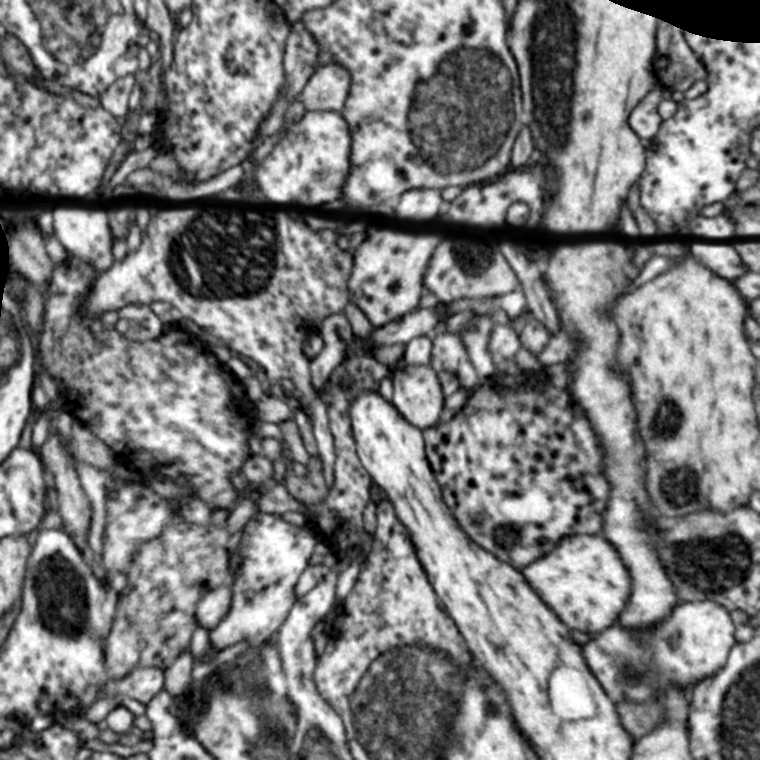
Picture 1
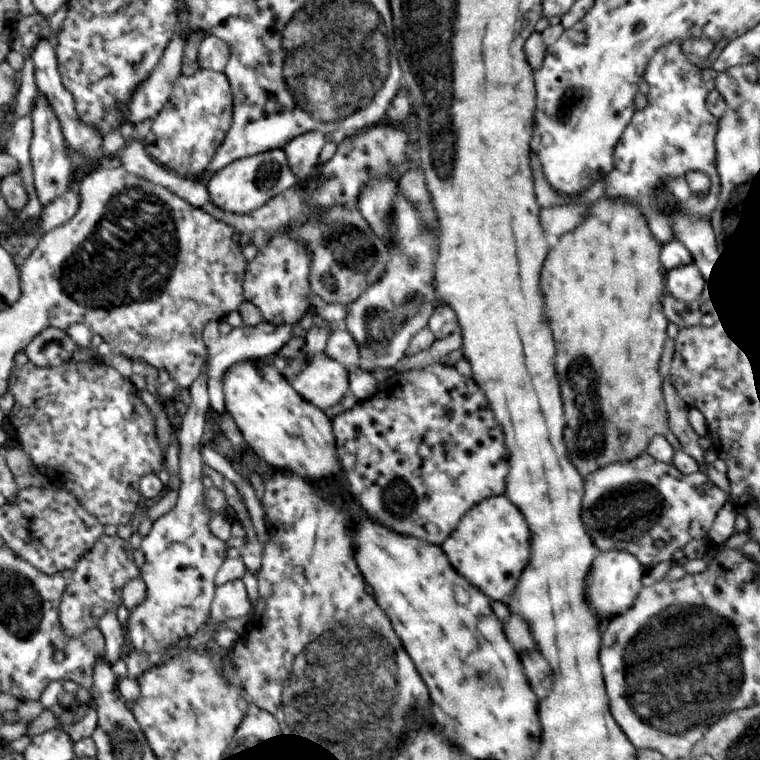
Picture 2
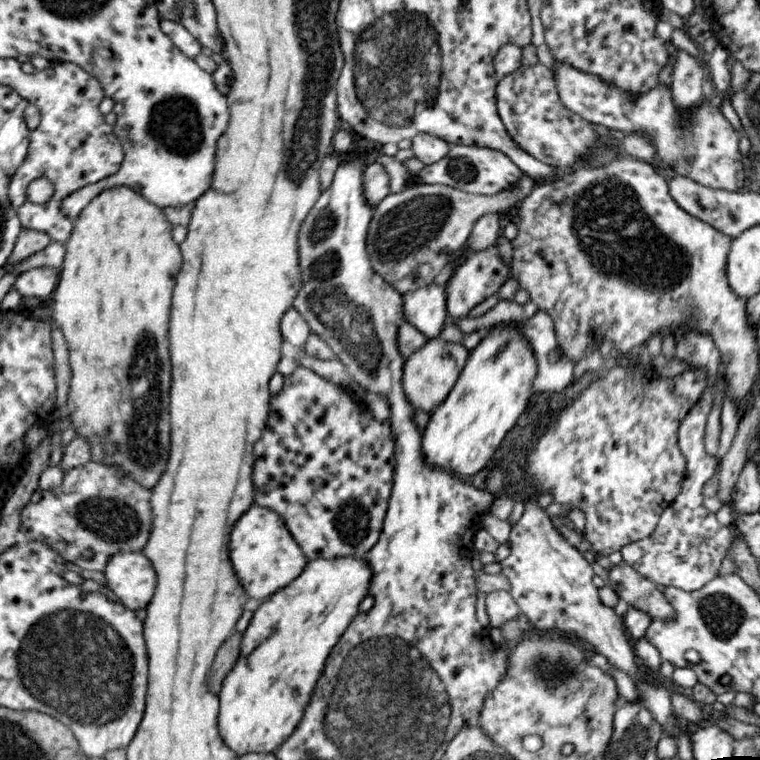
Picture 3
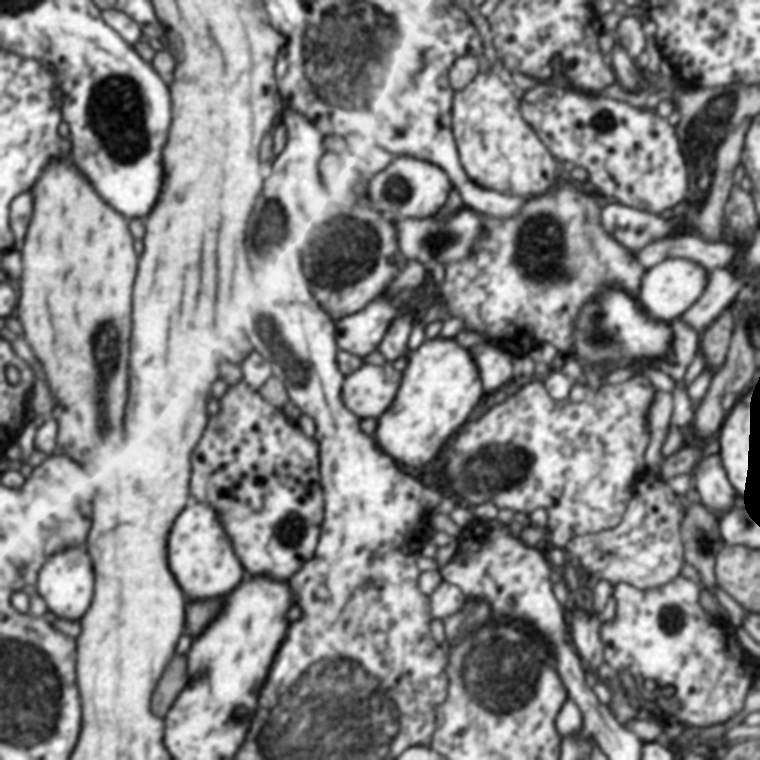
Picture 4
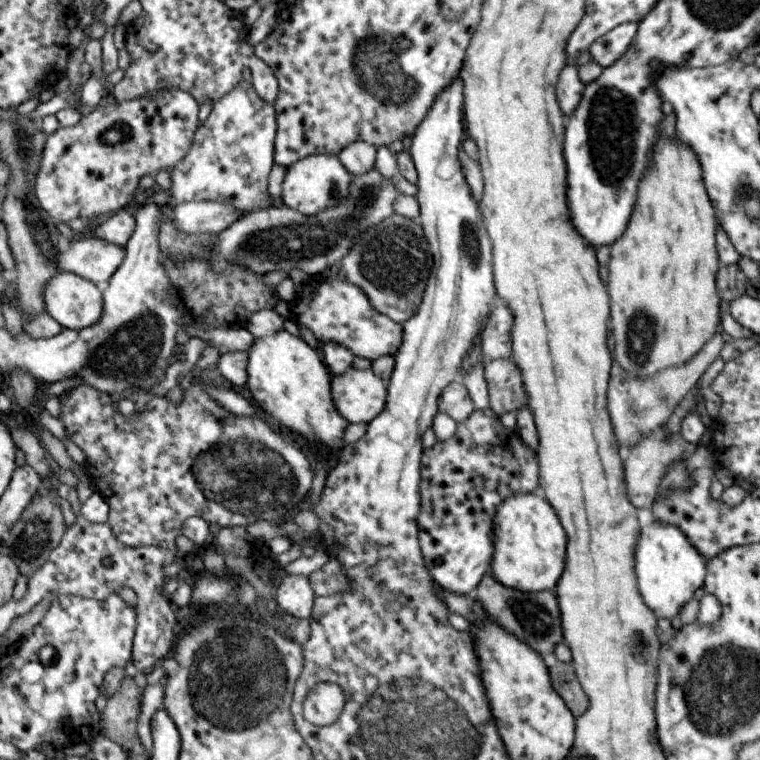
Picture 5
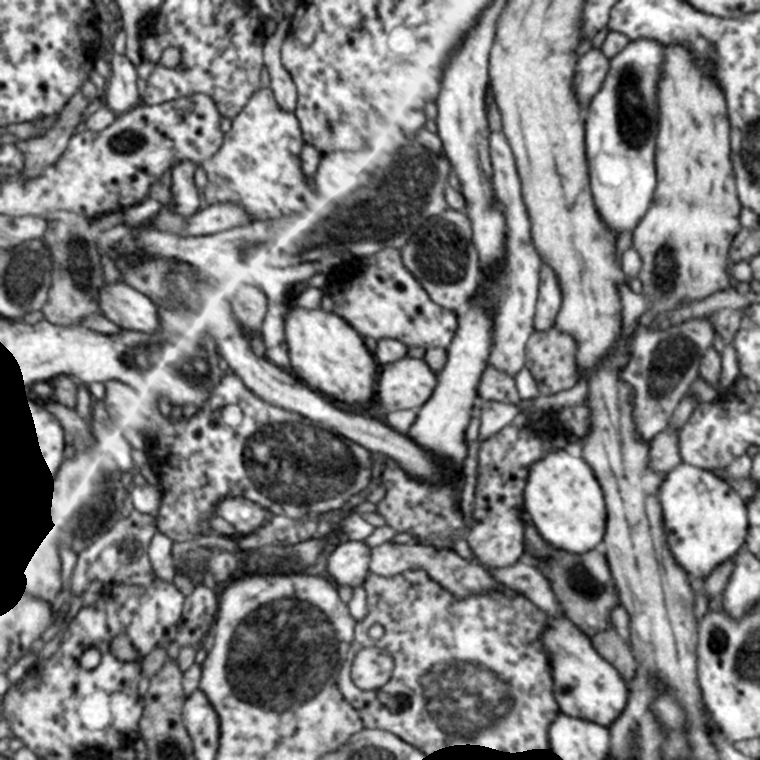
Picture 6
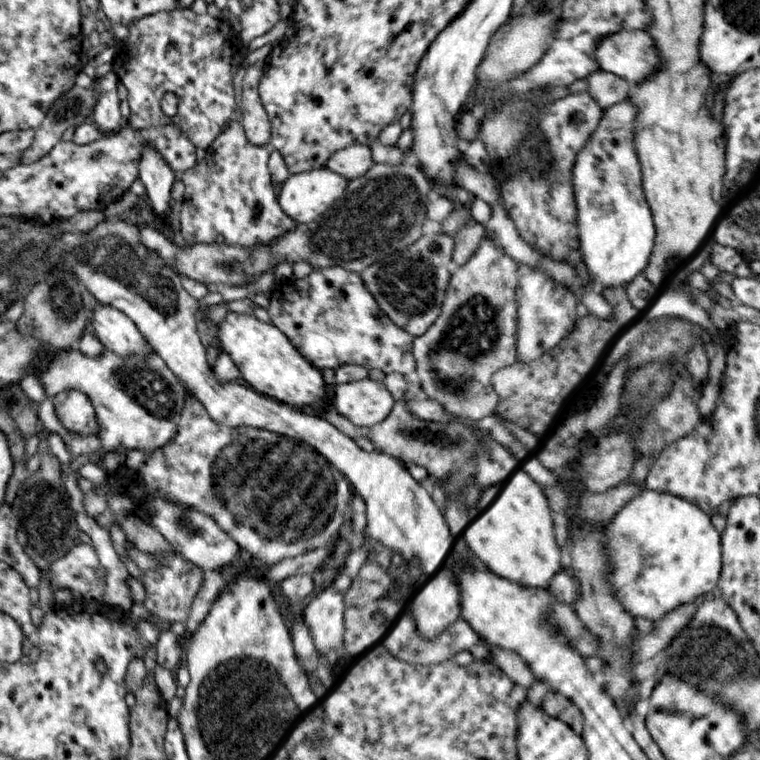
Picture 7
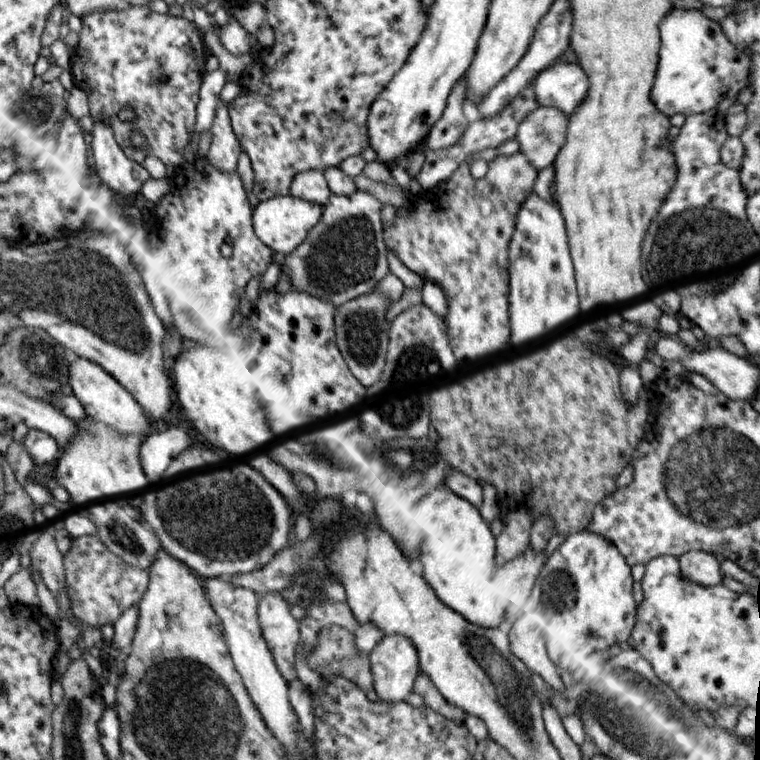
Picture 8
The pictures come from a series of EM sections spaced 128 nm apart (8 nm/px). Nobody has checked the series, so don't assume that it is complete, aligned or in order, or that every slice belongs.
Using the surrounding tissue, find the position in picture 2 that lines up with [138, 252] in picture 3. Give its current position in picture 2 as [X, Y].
[589, 252]

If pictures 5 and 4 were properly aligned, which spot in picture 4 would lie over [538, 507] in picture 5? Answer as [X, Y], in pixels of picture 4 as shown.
[200, 504]

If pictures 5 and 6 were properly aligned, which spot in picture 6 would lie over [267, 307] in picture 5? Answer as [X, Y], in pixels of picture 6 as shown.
[318, 295]

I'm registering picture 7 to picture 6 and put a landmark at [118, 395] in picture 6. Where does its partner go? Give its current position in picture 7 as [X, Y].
[75, 409]

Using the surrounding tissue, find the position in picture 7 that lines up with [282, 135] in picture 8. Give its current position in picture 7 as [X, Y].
[312, 110]

